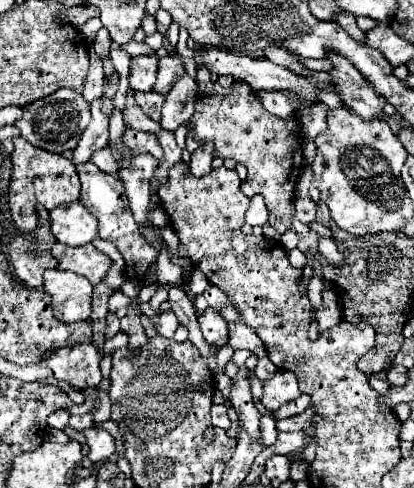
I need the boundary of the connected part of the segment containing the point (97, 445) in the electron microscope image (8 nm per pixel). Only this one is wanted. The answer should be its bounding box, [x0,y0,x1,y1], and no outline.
[83,428,115,462]

